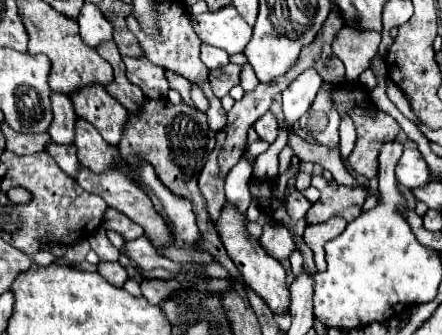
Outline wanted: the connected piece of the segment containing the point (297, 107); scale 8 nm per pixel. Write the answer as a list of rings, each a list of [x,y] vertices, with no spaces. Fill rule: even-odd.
[[[306,69],[302,71],[290,85],[288,89],[282,93],[282,109],[284,109],[284,125],[278,127],[278,137],[270,147],[276,147],[280,151],[280,147],[286,147],[288,141],[288,133],[290,129],[296,125],[296,121],[300,119],[300,115],[304,115],[316,93],[320,91],[320,87],[324,85],[324,79],[318,75],[316,69]]]

